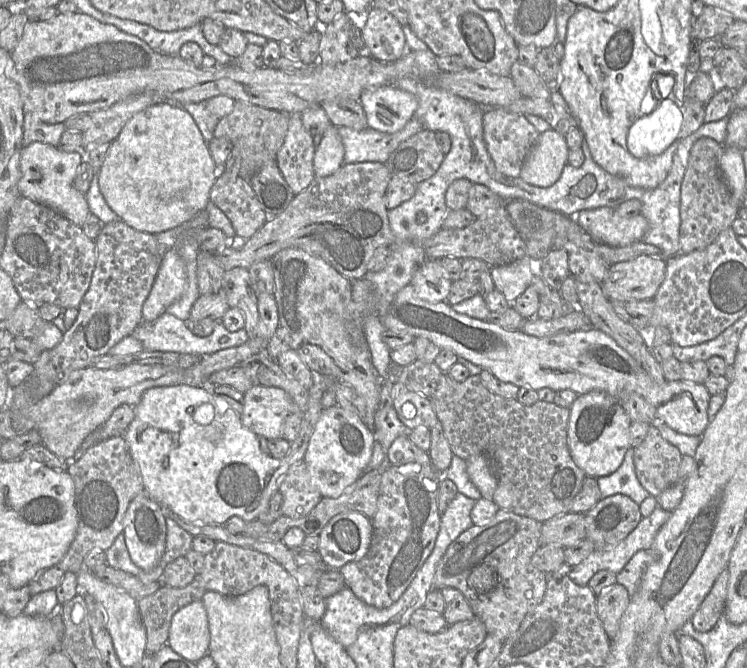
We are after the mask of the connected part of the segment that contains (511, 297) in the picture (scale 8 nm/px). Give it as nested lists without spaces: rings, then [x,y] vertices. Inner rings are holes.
[[[527,256],[509,264],[490,268],[495,289],[513,304],[515,300],[533,283],[536,278],[537,265]]]

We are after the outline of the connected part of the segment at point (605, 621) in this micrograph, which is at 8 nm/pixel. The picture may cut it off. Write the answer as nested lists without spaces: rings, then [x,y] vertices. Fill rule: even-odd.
[[[617,583],[602,590],[597,596],[597,614],[611,641],[618,634],[622,616],[629,605],[630,599],[627,589]]]

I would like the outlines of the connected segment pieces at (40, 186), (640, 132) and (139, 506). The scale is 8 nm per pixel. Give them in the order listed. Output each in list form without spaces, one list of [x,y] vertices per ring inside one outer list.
[[[33,142],[22,147],[20,154],[21,178],[18,183],[20,196],[44,204],[75,225],[82,227],[90,209],[86,195],[75,187],[74,179],[78,167],[84,160],[82,151],[67,153],[47,143]]]
[[[664,98],[661,100],[659,106],[649,113],[638,119],[636,119],[630,126],[627,134],[627,148],[629,152],[637,158],[648,158],[655,156],[664,152],[676,139],[678,139],[678,134],[682,125],[682,113],[677,106],[677,104],[669,98]]]
[[[141,493],[129,504],[123,519],[125,543],[133,563],[151,571],[160,562],[166,545],[166,522],[161,505]]]

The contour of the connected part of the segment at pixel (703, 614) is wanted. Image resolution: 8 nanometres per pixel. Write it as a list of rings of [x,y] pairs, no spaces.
[[[725,569],[719,574],[710,592],[693,614],[691,622],[697,631],[711,630],[723,614],[727,598],[728,578],[729,573]]]

